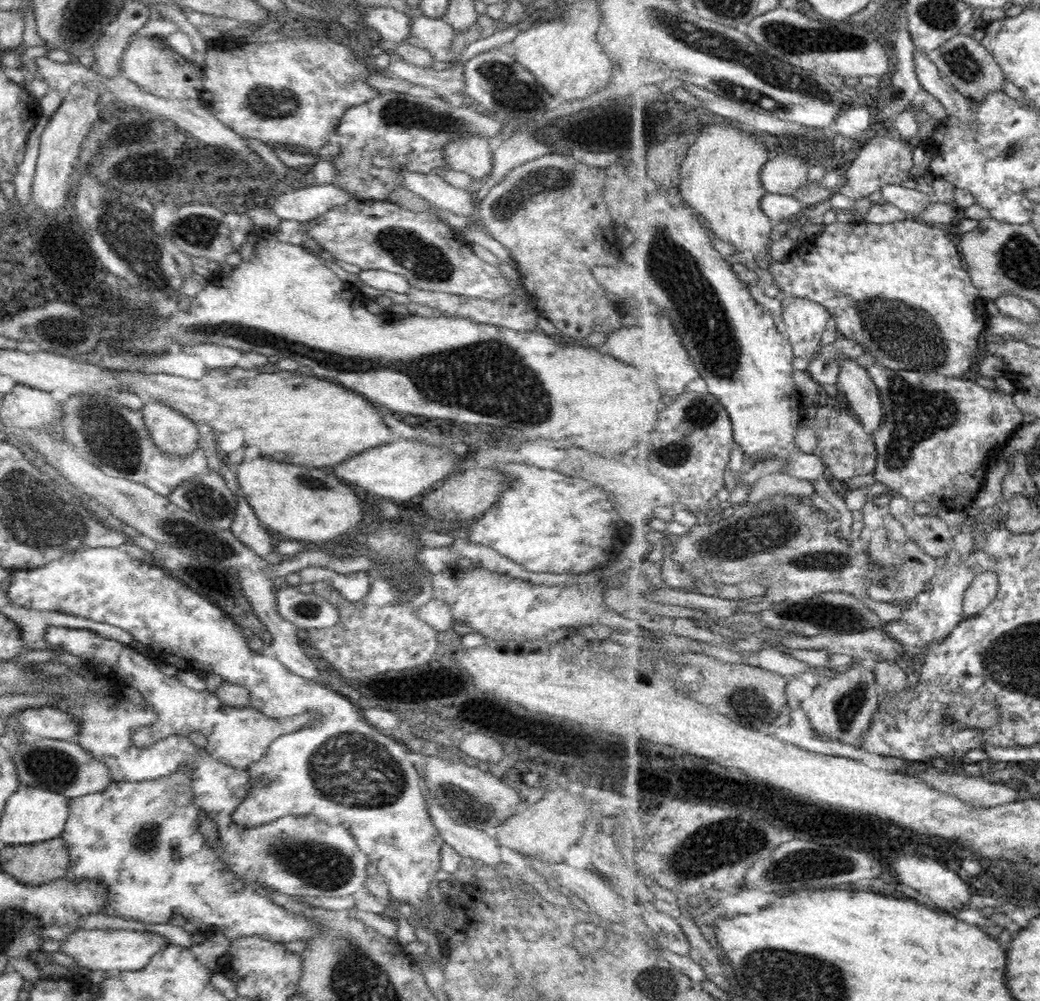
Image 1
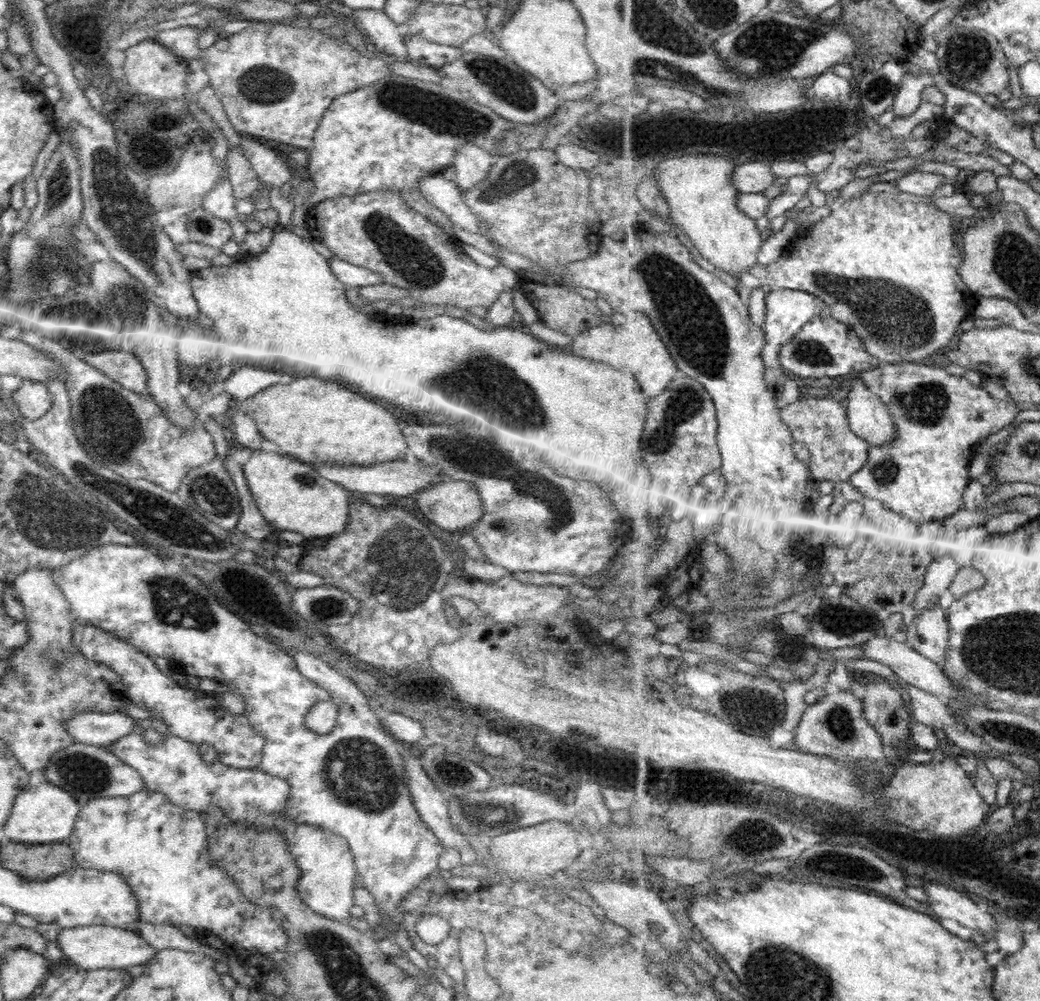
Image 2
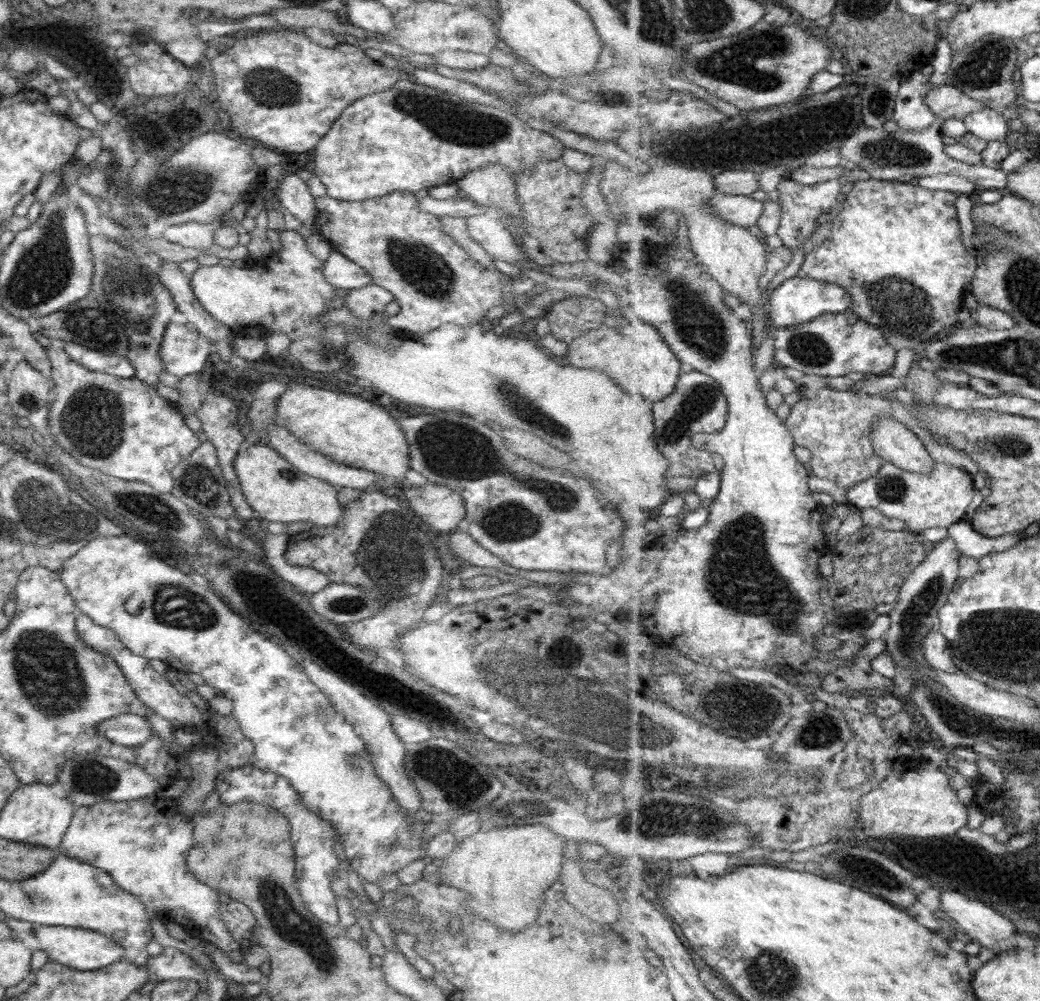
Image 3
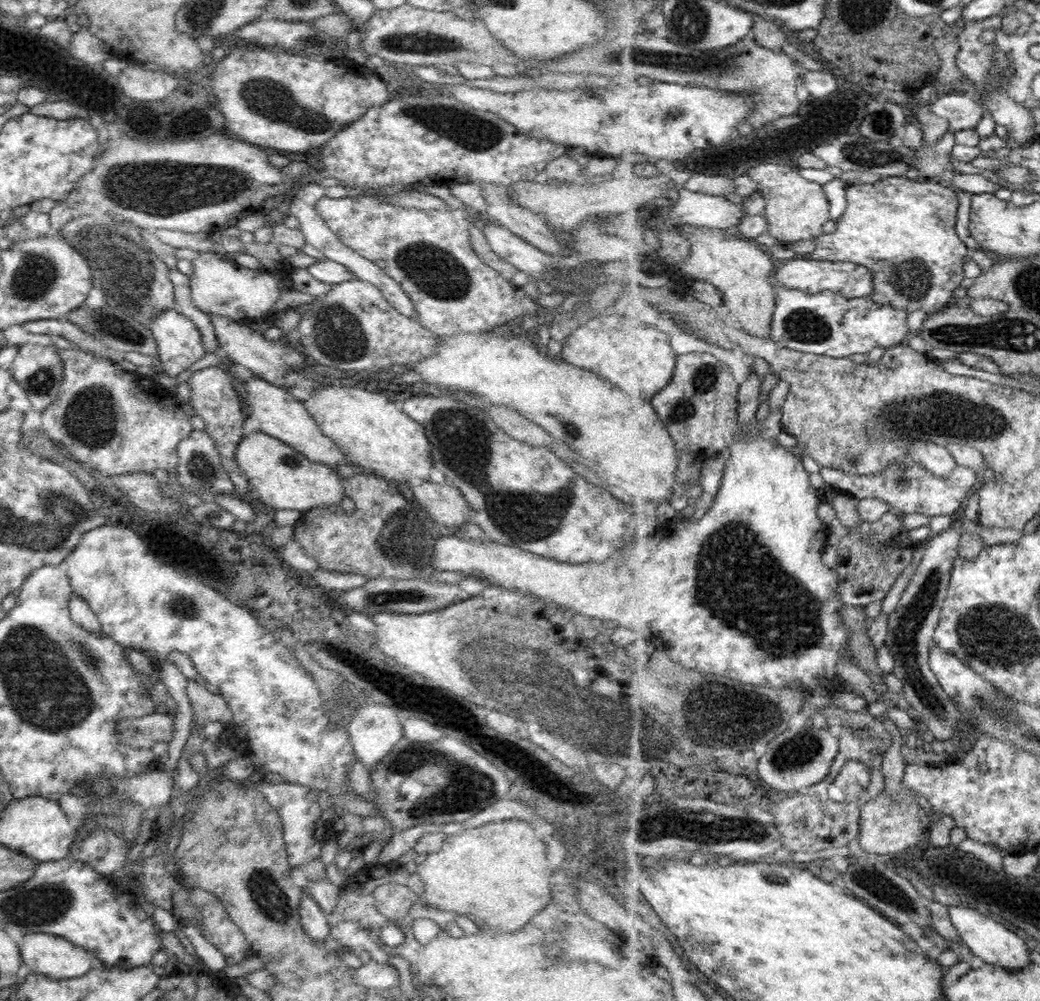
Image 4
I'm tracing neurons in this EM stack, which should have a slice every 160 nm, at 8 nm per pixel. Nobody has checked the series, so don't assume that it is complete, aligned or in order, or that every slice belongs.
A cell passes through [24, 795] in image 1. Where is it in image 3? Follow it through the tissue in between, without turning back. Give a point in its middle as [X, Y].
[33, 816]

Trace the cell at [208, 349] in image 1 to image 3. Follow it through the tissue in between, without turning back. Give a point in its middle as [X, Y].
[183, 352]

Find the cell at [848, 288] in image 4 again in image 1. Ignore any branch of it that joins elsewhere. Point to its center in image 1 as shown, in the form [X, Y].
[806, 323]

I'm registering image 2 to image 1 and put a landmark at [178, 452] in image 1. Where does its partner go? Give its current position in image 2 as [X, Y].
[187, 454]

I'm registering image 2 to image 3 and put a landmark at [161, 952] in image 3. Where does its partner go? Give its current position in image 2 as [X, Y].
[167, 954]

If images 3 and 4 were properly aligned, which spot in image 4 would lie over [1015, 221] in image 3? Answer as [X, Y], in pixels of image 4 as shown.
[1023, 218]

